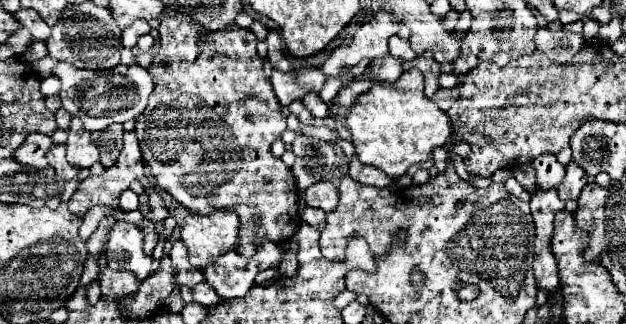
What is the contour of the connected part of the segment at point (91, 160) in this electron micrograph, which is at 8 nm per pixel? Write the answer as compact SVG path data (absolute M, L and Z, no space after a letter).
M79 118L71 120L67 138L67 162L75 168L91 168L99 162L99 150L91 142L91 132L83 128Z

